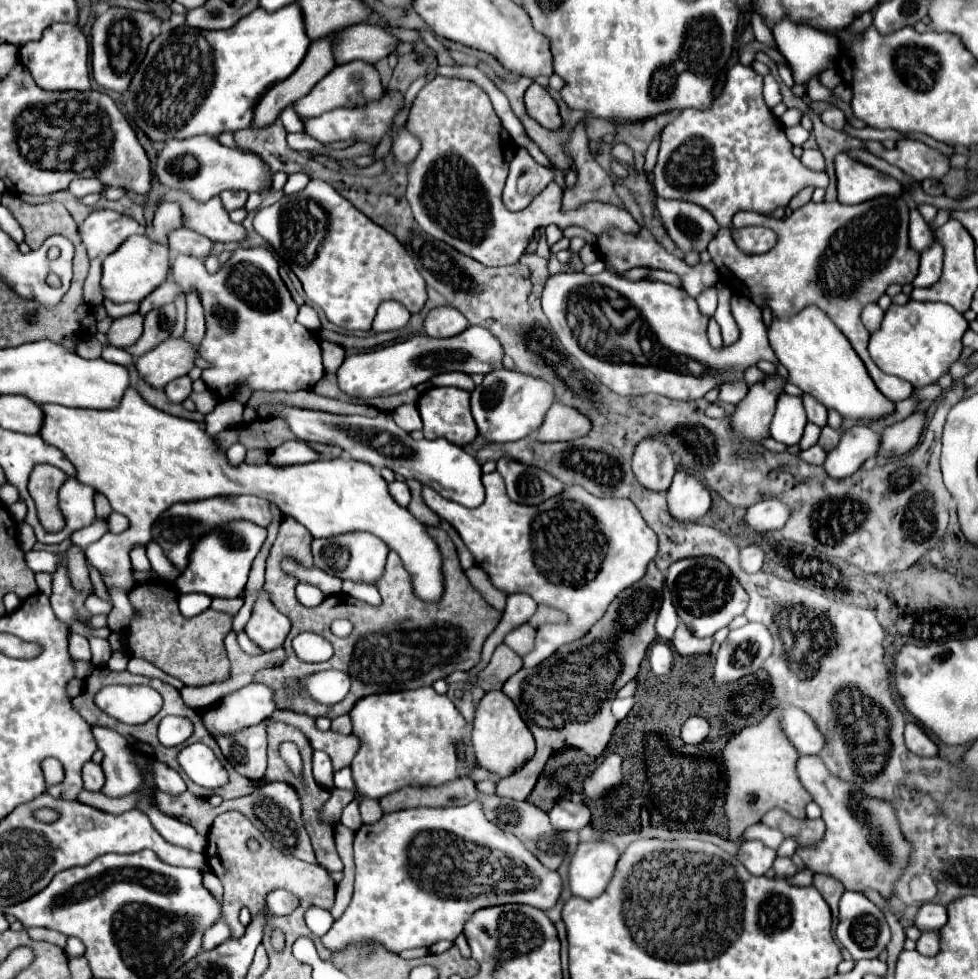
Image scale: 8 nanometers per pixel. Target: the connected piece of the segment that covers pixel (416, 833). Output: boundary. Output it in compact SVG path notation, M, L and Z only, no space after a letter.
M471 802L467 806L453 806L453 808L411 808L411 810L399 810L399 812L389 812L383 814L381 820L373 822L373 824L363 824L357 832L355 832L355 864L357 864L357 876L355 876L355 892L353 892L353 900L347 906L347 910L343 912L343 916L339 920L333 922L331 930L321 938L323 946L331 952L339 952L343 948L347 948L349 944L381 944L383 948L387 948L393 954L399 954L401 950L407 948L419 948L419 946L431 946L437 940L455 940L467 918L471 918L471 914L479 908L487 908L487 906L499 906L499 904L529 904L541 910L549 910L557 904L561 890L563 890L563 880L559 876L559 872L545 868L537 856L533 856L533 852L529 852L525 848L525 844L521 844L521 840L517 840L517 836L503 832L501 828L495 828L495 824L491 824L481 810L479 802Z

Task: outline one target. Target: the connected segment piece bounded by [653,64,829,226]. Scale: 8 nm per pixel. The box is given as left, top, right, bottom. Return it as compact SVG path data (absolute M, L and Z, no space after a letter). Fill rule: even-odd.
M735 64L725 74L725 84L721 94L713 100L711 108L697 110L685 108L681 114L665 126L661 134L661 148L659 158L653 168L653 186L657 196L675 198L675 200L689 200L703 208L707 208L719 226L729 226L731 218L739 210L751 210L769 216L775 208L787 206L793 196L797 196L803 188L827 188L829 178L825 172L815 172L801 164L791 152L793 144L785 136L783 124L773 116L767 108L761 88L763 76L755 74L751 66Z

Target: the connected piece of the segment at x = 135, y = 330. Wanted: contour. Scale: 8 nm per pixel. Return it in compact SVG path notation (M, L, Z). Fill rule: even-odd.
M133 312L129 316L123 316L123 318L117 318L109 332L107 332L107 340L111 346L117 346L117 348L125 348L129 344L135 344L139 340L143 332L143 316L139 312Z

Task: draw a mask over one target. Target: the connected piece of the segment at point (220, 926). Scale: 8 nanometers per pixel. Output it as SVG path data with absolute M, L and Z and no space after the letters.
M219 918L219 920L215 922L215 926L205 932L205 936L203 936L203 950L211 950L211 948L219 946L219 944L225 942L229 936L231 936L229 924L227 924L223 918Z

